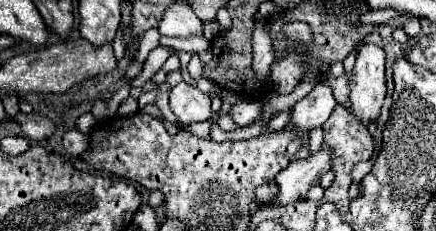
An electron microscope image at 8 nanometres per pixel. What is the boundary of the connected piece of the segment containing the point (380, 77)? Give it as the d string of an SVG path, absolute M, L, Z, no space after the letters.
M357 46L357 62L349 76L349 100L353 114L363 126L375 122L385 100L385 52L379 46Z

